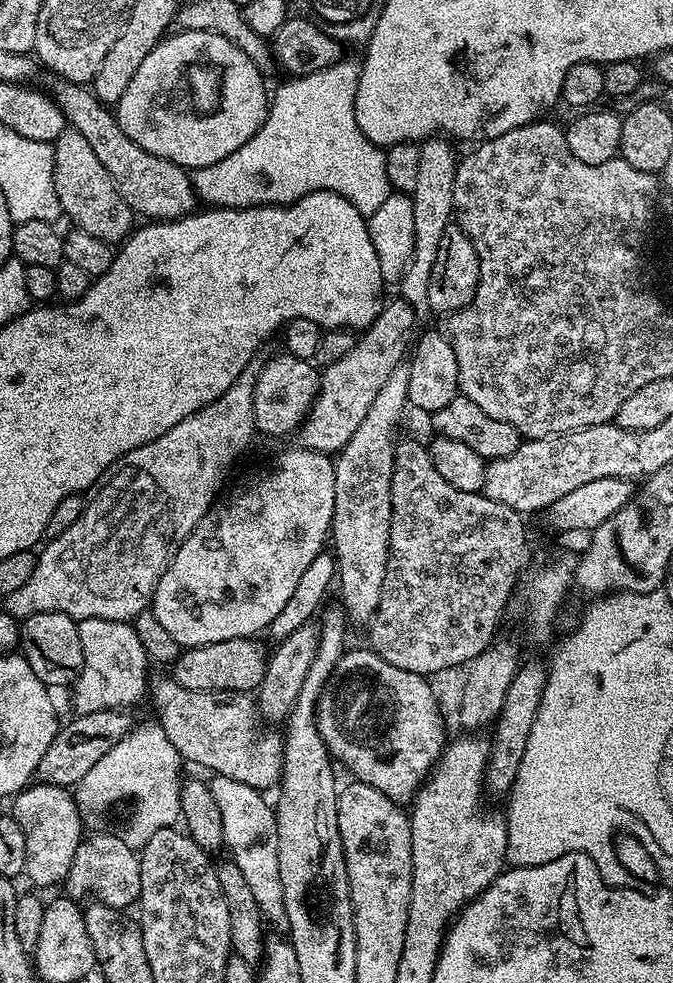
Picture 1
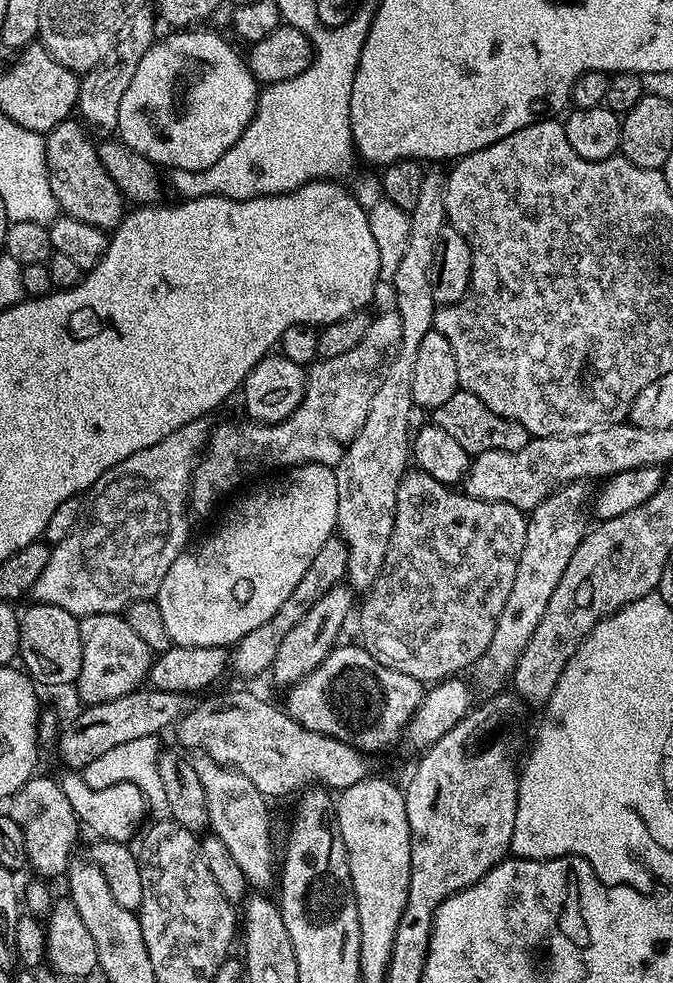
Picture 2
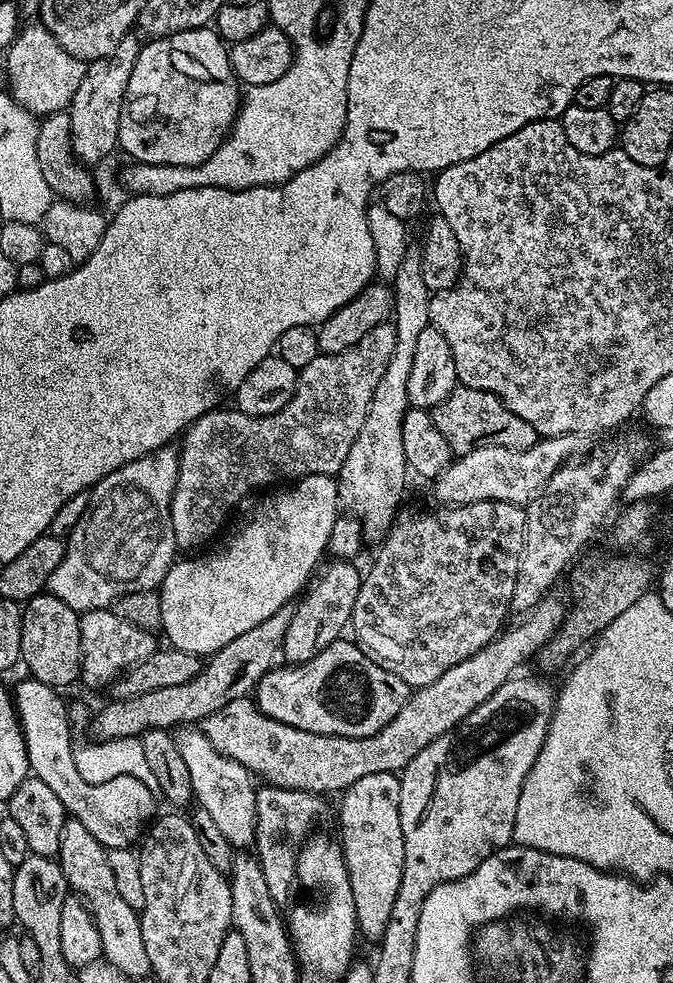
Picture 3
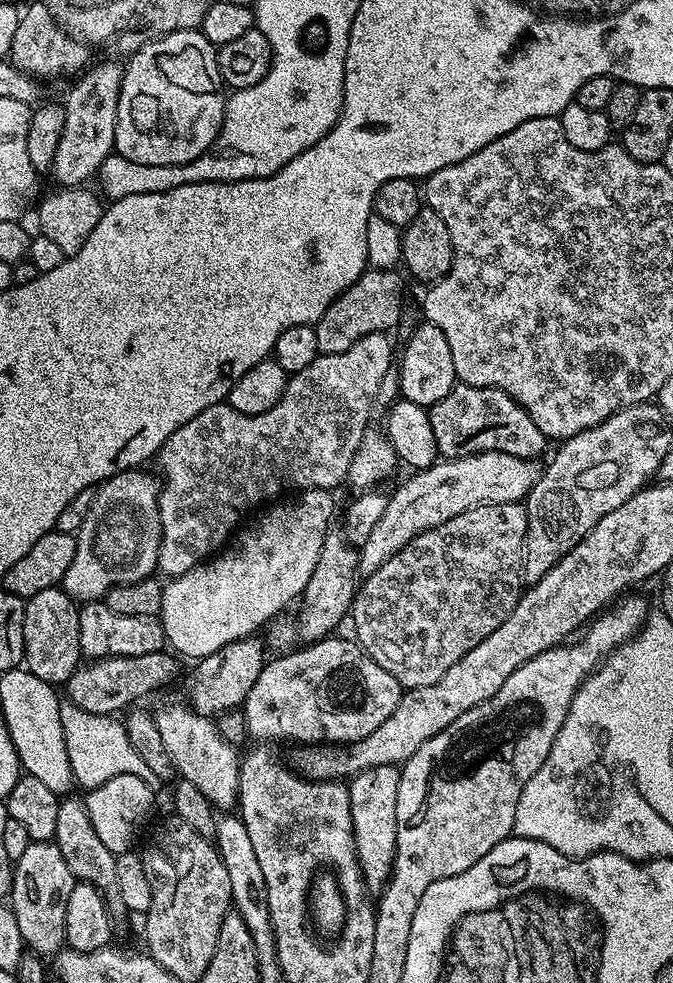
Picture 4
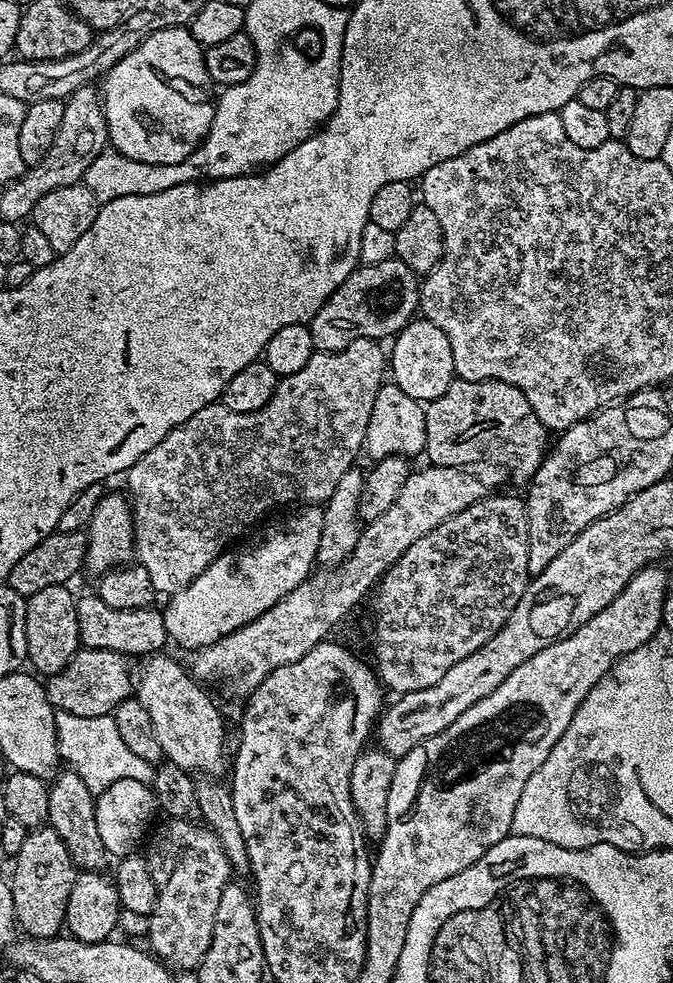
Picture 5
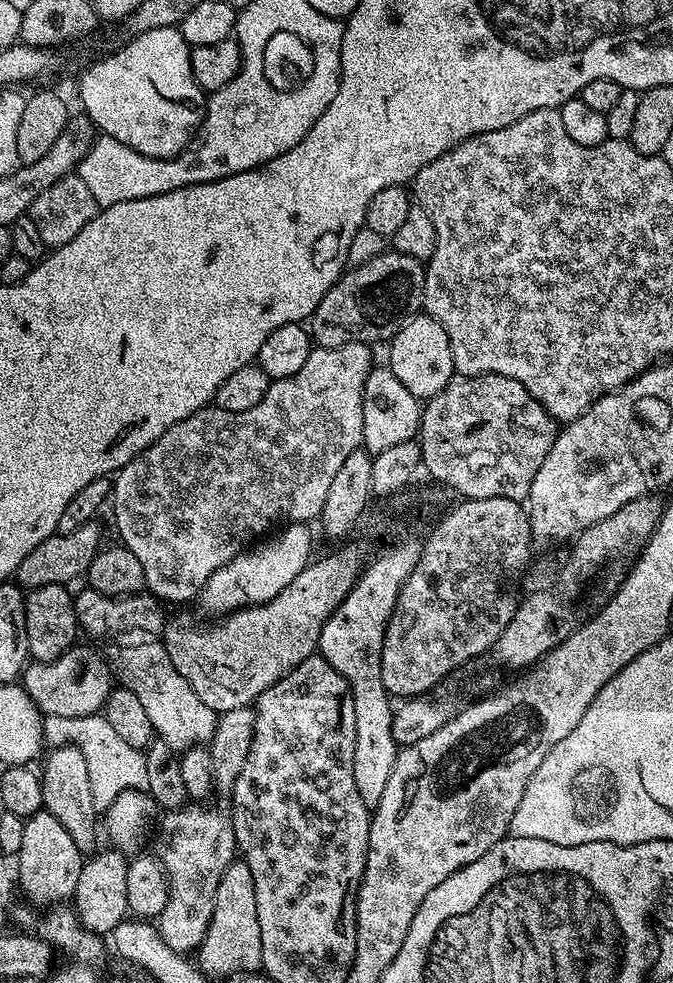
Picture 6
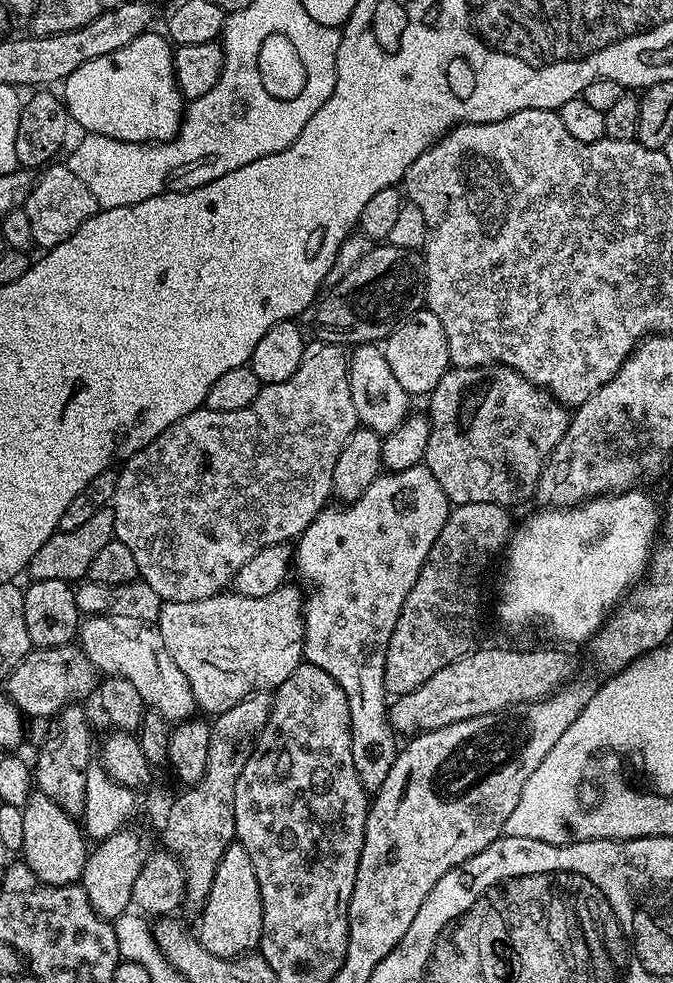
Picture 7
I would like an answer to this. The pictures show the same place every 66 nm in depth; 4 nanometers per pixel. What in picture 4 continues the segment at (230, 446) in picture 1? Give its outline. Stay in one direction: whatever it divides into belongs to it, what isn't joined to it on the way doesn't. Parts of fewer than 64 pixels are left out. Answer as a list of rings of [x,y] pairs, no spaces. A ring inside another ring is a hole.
[[[129,470],[111,476],[96,488],[96,497],[90,506],[86,522],[75,533],[74,562],[66,570],[62,587],[77,602],[100,602],[114,586],[147,580],[157,571],[160,553],[160,489],[157,477],[145,470]]]

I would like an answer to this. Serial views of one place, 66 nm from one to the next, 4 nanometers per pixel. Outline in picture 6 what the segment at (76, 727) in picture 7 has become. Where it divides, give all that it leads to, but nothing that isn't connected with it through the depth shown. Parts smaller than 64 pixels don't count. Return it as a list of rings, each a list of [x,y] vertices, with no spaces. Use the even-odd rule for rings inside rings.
[[[68,742],[61,748],[56,748],[48,757],[45,755],[44,768],[40,772],[42,782],[43,811],[54,814],[58,822],[74,838],[74,846],[85,854],[97,851],[96,845],[96,816],[98,809],[94,806],[94,794],[90,791],[90,773],[86,770],[86,758],[82,758],[82,750],[75,743]]]

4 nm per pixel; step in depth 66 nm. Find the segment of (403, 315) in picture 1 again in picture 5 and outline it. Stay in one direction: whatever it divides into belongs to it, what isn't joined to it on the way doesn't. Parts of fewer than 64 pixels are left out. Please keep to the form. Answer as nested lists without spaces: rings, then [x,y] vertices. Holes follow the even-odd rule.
[[[358,338],[358,342],[350,342],[350,346],[337,352],[315,351],[312,353],[310,362],[306,362],[306,366],[302,366],[302,370],[277,379],[274,394],[270,398],[270,402],[266,402],[266,406],[262,406],[262,410],[254,410],[250,414],[238,414],[238,410],[230,410],[225,404],[219,402],[206,406],[202,410],[198,410],[198,414],[194,414],[194,418],[182,422],[182,426],[170,430],[170,434],[166,434],[166,438],[162,438],[162,442],[158,442],[158,446],[154,446],[154,450],[142,454],[142,458],[138,458],[138,462],[134,462],[134,466],[126,473],[126,479],[128,479],[126,492],[130,497],[132,515],[136,521],[138,563],[144,567],[146,574],[150,574],[150,582],[154,582],[156,593],[171,594],[190,586],[190,582],[194,582],[194,578],[198,578],[198,574],[202,574],[206,570],[206,566],[213,564],[225,552],[231,545],[228,544],[231,540],[239,541],[241,539],[239,536],[255,520],[263,521],[265,519],[265,517],[263,518],[264,512],[270,511],[275,504],[288,504],[291,500],[323,502],[330,498],[330,494],[334,494],[334,486],[338,486],[342,474],[346,474],[346,470],[350,470],[357,463],[356,455],[359,454],[360,447],[363,446],[364,439],[368,436],[368,423],[373,423],[374,420],[372,415],[374,398],[378,394],[380,385],[386,380],[386,352],[385,349],[383,352],[380,347],[381,345],[375,340]]]

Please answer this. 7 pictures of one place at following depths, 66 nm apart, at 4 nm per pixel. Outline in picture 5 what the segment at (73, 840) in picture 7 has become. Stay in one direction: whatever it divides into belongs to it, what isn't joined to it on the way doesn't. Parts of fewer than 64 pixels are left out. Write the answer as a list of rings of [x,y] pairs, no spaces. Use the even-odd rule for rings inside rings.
[[[47,826],[29,831],[22,850],[14,858],[16,869],[10,873],[14,890],[14,910],[16,923],[21,933],[31,939],[41,940],[61,935],[65,927],[66,902],[70,898],[70,886],[74,886],[78,869],[66,850],[66,842],[58,838],[53,828]]]

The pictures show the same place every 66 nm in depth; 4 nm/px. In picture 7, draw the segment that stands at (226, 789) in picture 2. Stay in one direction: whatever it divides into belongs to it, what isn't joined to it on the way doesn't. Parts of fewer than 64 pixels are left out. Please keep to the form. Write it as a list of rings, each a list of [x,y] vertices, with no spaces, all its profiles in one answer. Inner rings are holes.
[[[92,614],[81,619],[78,629],[78,646],[90,658],[97,673],[104,676],[121,676],[142,694],[151,711],[162,714],[169,722],[183,722],[197,711],[196,699],[186,682],[186,674],[178,670],[174,658],[162,642],[162,634],[155,623],[133,616]]]

